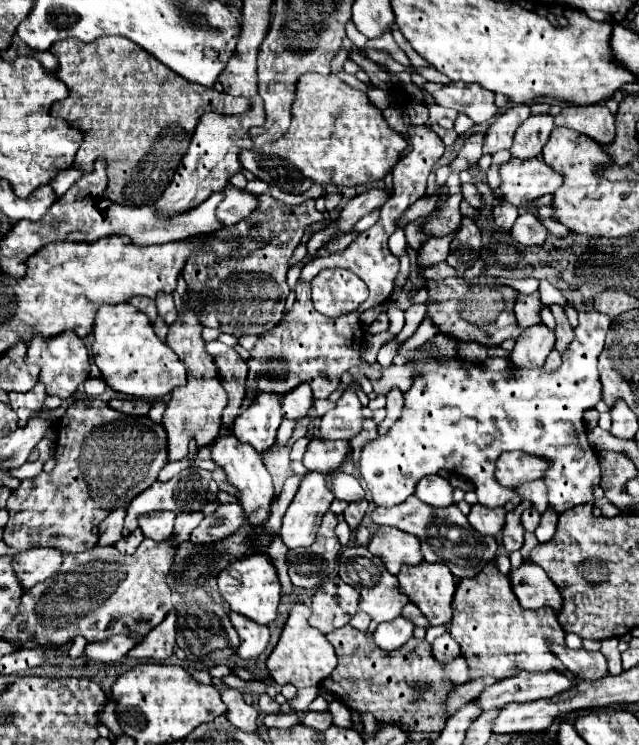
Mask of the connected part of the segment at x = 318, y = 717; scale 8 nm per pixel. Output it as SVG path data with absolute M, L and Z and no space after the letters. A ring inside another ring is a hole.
M309 711L305 717L303 717L303 721L301 721L303 725L307 725L307 727L311 727L311 729L327 729L329 725L331 725L331 715L327 713L327 711L323 711L323 713L313 713L313 711Z

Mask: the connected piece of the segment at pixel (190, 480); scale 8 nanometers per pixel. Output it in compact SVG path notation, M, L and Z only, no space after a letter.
M183 469L181 475L169 479L167 483L155 483L151 487L147 487L141 495L137 495L129 507L127 507L127 515L125 515L125 529L123 535L129 535L131 531L135 531L139 527L139 517L155 513L155 511L175 511L175 513L183 513L183 511L191 511L197 509L199 505L203 505L207 501L207 489L211 483L211 471L207 469Z

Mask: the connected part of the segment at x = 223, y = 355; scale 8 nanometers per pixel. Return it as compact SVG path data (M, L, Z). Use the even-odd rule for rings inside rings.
M221 341L207 343L207 353L215 359L219 377L223 381L227 395L229 395L229 403L223 409L223 423L229 427L229 425L233 425L233 421L239 415L243 401L245 401L247 363L241 359L241 355L235 349L223 345Z

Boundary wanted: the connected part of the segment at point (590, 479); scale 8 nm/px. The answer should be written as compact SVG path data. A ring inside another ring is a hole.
M579 313L579 325L575 327L575 339L571 347L563 353L563 363L555 371L543 367L521 369L519 377L507 373L495 373L485 369L481 363L455 359L433 357L431 351L419 347L415 349L415 359L405 365L415 373L413 385L403 393L405 405L401 417L385 435L369 441L361 449L361 477L371 491L375 505L393 507L403 503L409 495L415 493L415 483L425 475L435 475L441 469L449 469L475 485L477 499L485 507L501 507L509 503L519 493L511 487L503 487L495 479L495 461L503 451L523 451L527 455L545 457L551 461L551 471L545 473L543 481L549 489L549 505L557 511L569 511L577 505L589 503L593 499L593 485L599 483L599 465L597 455L587 443L587 431L583 423L583 413L589 407L595 407L601 399L601 383L597 373L597 357L603 351L605 333L611 327L611 317L601 313Z

